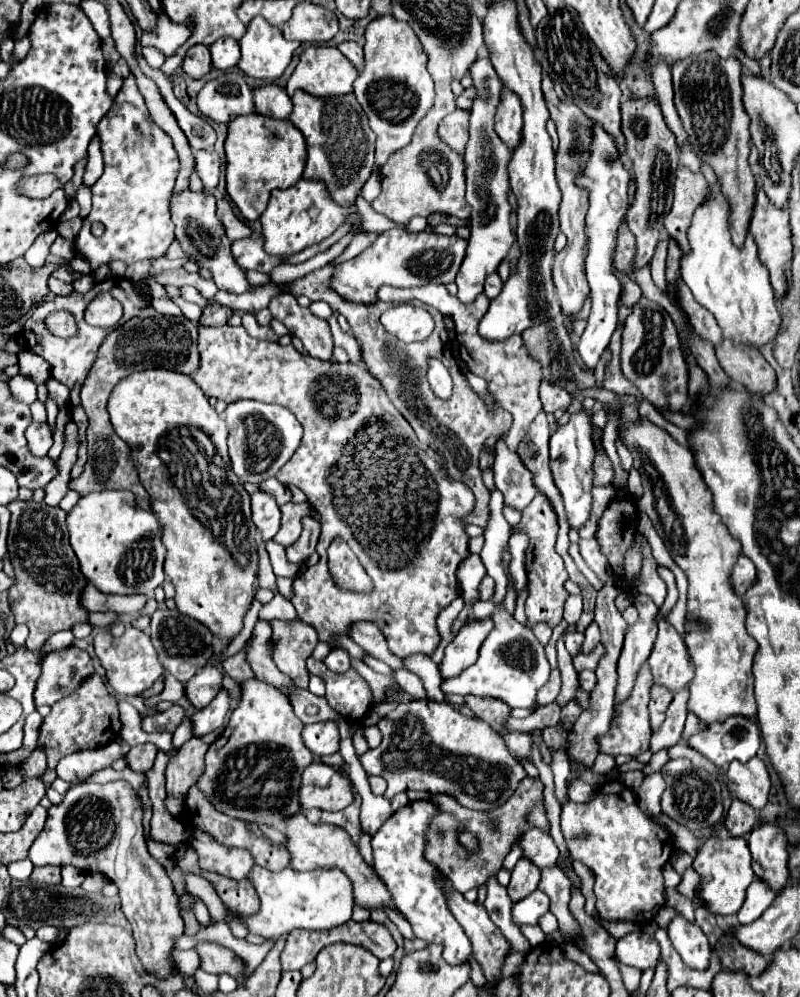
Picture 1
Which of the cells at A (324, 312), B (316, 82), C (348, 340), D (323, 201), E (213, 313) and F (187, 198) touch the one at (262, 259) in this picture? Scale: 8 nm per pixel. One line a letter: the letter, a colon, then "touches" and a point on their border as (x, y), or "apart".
A: apart
B: apart
C: apart
D: touches (268, 252)
E: apart
F: touches (233, 258)

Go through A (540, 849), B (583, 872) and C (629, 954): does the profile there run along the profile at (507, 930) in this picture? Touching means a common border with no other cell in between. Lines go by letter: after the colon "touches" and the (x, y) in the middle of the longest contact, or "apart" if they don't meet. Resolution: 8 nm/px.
A: apart
B: apart
C: apart

